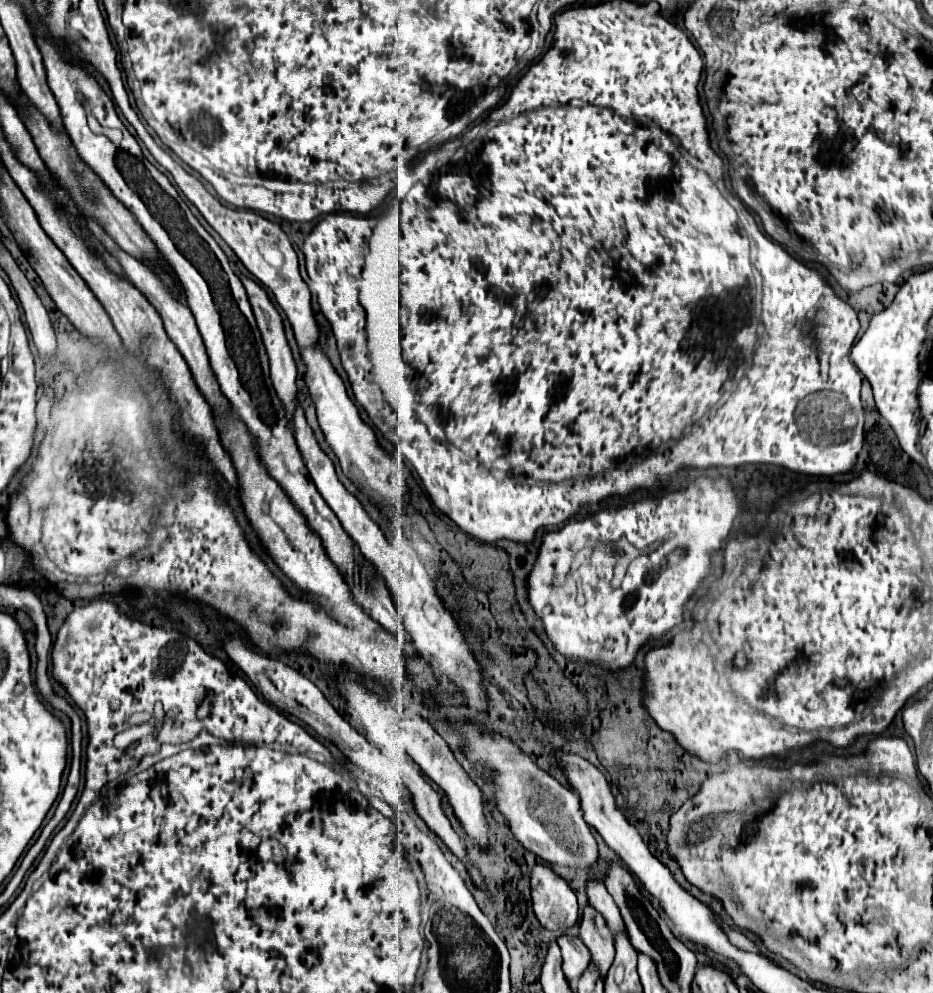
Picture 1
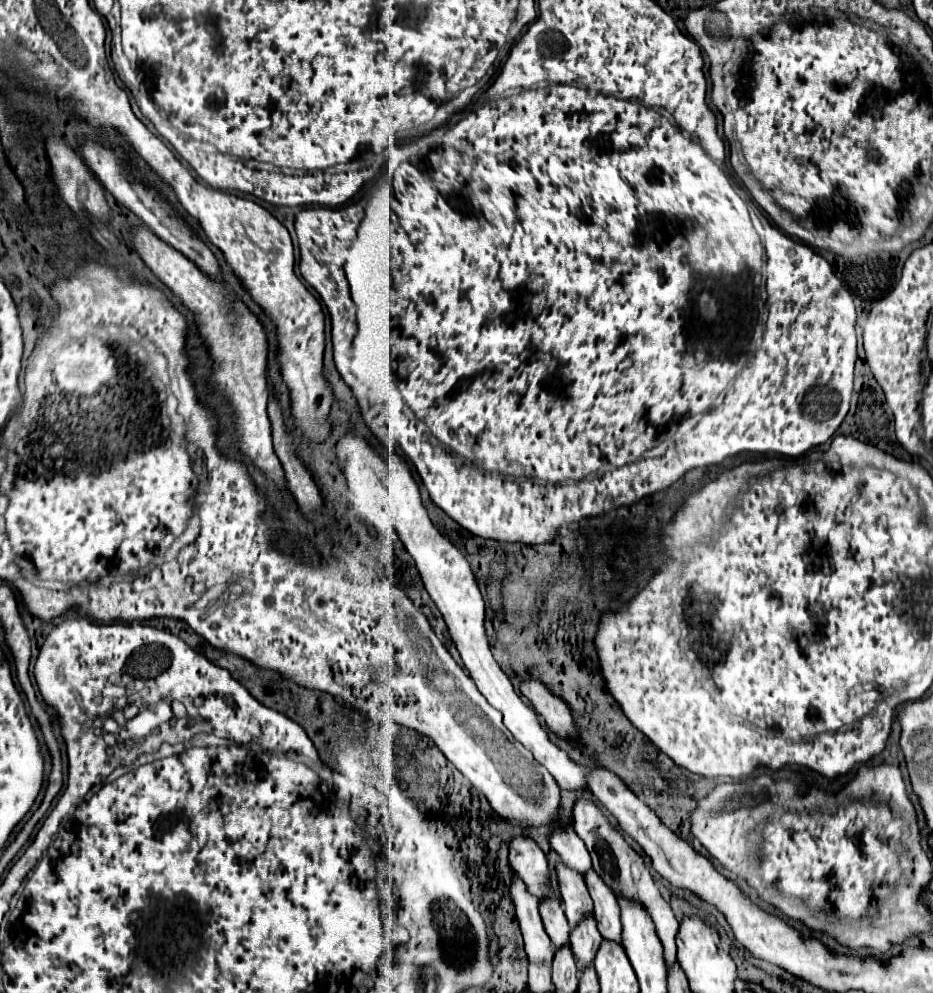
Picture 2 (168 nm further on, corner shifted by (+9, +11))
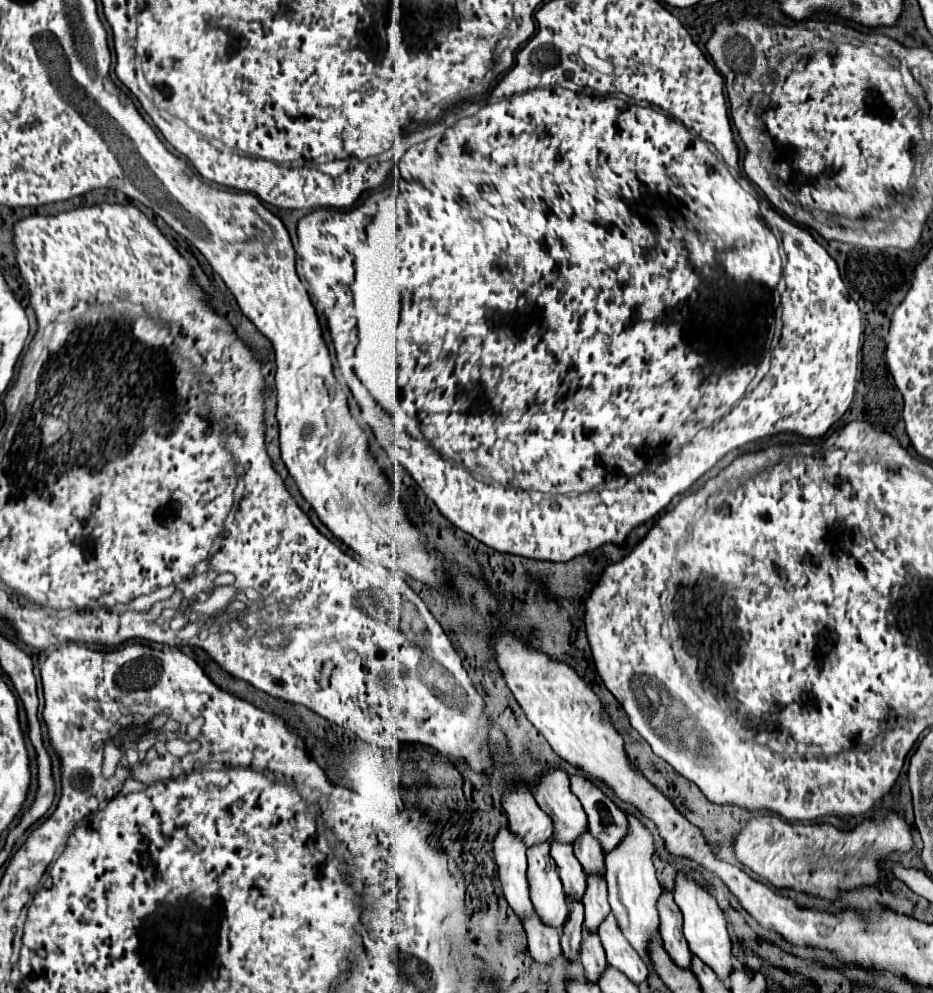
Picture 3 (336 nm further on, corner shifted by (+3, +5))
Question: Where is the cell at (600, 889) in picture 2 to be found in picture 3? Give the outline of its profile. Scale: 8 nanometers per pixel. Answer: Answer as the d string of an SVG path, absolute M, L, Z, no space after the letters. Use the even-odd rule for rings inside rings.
M590 831L574 843L574 855L582 863L586 873L604 873L604 851L602 845L590 837Z

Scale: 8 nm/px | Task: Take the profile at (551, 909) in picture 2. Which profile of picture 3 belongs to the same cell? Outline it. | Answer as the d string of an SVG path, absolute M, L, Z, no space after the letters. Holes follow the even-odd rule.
M538 843L526 851L528 857L528 883L530 883L530 901L534 903L536 913L546 925L562 929L568 917L568 901L558 877L558 867L550 857L550 843Z

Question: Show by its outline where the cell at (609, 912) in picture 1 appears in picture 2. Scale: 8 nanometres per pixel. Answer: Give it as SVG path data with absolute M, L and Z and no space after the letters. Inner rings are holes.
M572 825L556 827L552 831L552 835L550 835L550 845L558 851L558 855L564 861L564 865L568 865L570 869L580 871L582 875L588 873L588 869L592 869L590 855L586 851L582 839L572 829Z

